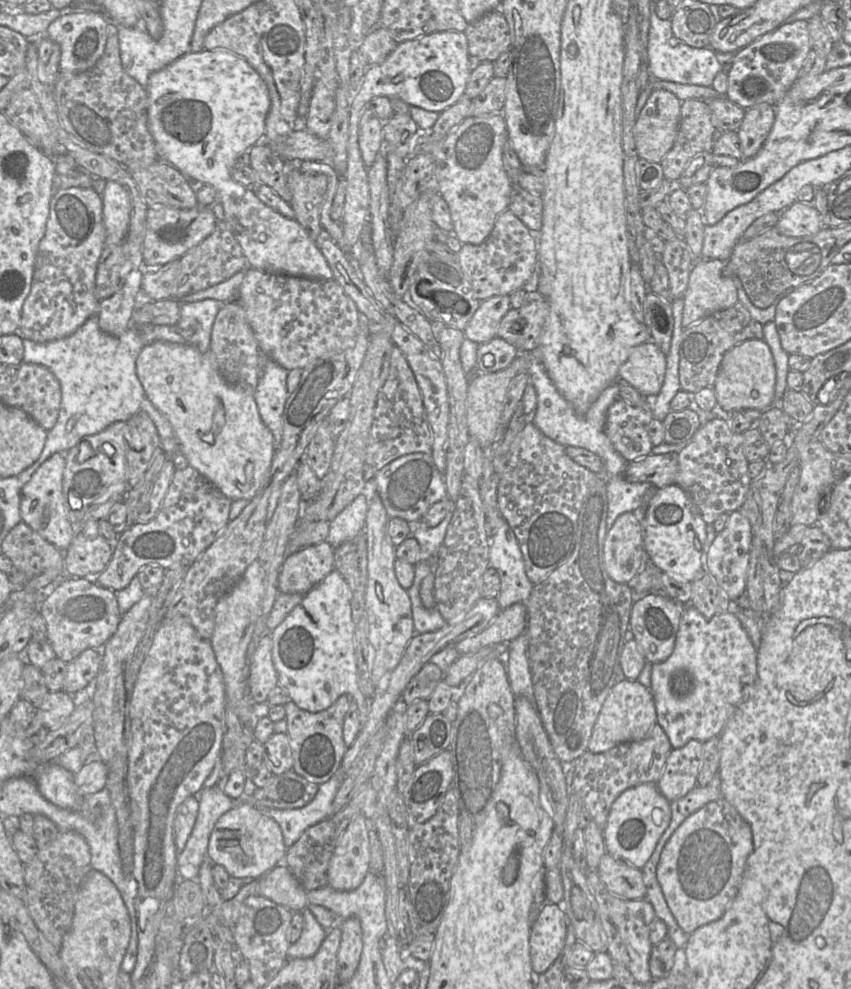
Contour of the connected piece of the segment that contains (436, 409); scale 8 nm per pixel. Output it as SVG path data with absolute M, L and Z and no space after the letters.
M400 322L394 325L391 339L406 358L414 373L416 382L420 389L427 419L432 432L432 457L437 469L443 474L446 469L446 449L448 442L449 403L447 395L447 384L444 370L439 358L435 357L429 348Z

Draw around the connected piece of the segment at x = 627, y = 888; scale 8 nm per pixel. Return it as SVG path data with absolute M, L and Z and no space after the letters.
M608 852L599 862L597 872L606 888L621 899L646 899L642 870Z

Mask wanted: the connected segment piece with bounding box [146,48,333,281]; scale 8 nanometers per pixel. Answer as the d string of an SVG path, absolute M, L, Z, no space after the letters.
M225 48L188 52L153 72L146 86L148 94L148 124L161 161L182 172L191 182L215 188L224 220L242 247L249 267L275 274L305 277L320 281L333 279L333 273L317 243L296 219L289 219L265 205L252 191L236 182L231 175L236 158L250 150L265 136L265 121L271 100L268 88L258 72L242 57Z

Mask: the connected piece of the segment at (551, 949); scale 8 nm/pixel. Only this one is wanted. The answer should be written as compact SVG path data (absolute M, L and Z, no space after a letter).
M545 903L531 928L529 951L532 971L544 973L559 955L566 938L566 914L555 903Z

